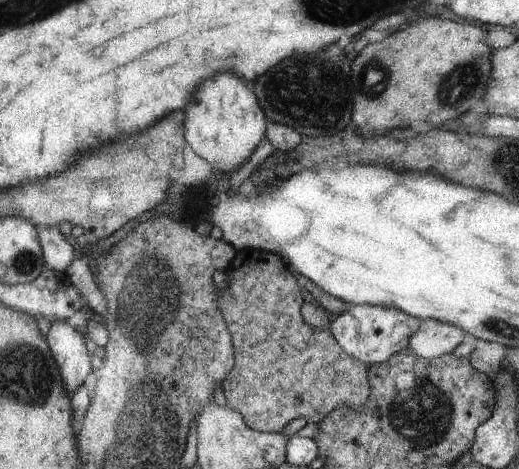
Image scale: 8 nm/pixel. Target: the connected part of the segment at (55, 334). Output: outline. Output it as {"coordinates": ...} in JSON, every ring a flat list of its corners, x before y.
{"coordinates":[[53,321,46,333,46,340,59,366,64,388,68,389,68,395,71,396,91,372,83,336,64,321]]}

